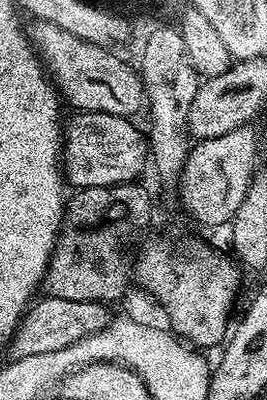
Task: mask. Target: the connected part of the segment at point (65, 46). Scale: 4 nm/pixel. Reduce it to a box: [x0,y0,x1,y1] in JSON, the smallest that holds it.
[29,20,145,118]

